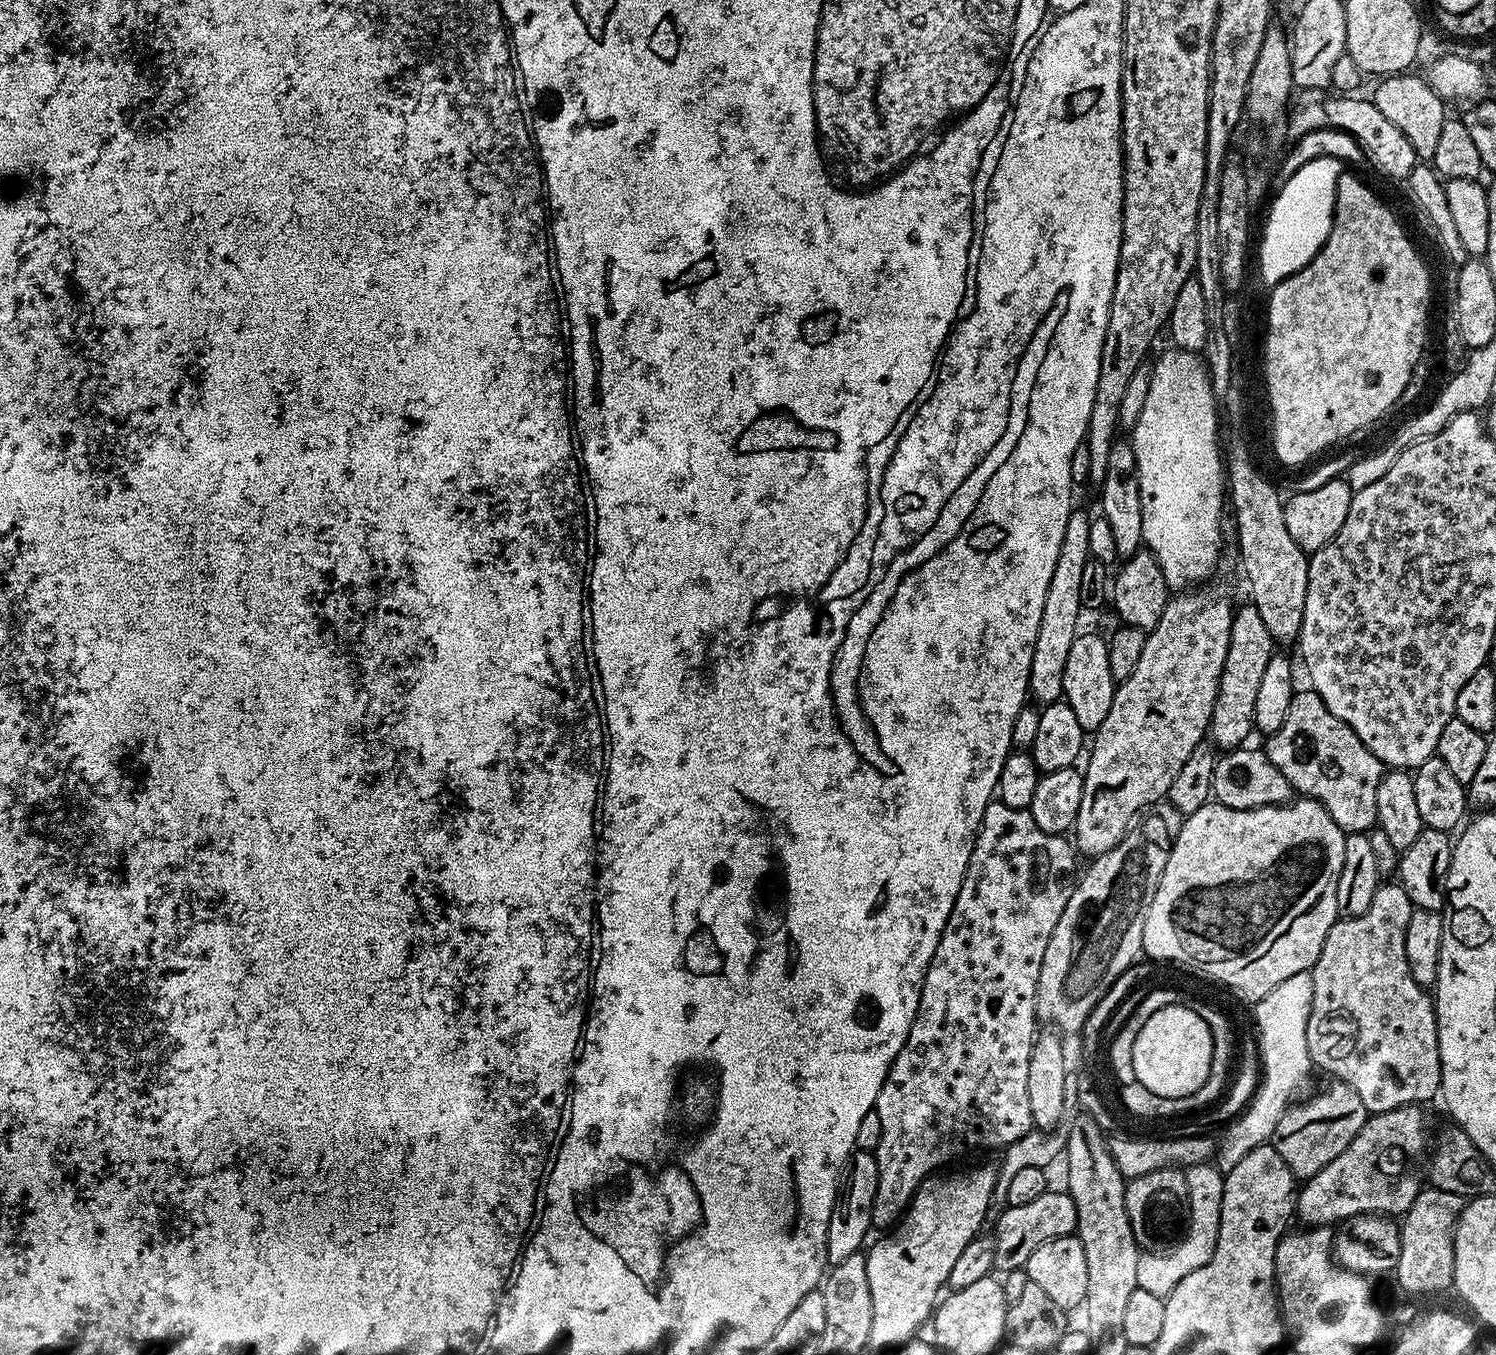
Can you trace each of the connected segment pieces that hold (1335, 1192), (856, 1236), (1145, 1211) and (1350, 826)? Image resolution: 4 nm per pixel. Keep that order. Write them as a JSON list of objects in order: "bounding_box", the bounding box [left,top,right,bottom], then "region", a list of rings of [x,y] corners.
[{"bounding_box":[1295,1104,1430,1226],"region":[[[1407,1104],[1401,1108],[1395,1108],[1394,1110],[1386,1110],[1385,1112],[1377,1112],[1369,1115],[1368,1120],[1362,1126],[1362,1130],[1358,1130],[1358,1134],[1354,1138],[1354,1142],[1350,1142],[1350,1146],[1346,1146],[1346,1150],[1342,1150],[1342,1154],[1338,1154],[1338,1158],[1334,1158],[1334,1162],[1327,1164],[1322,1170],[1318,1170],[1318,1174],[1307,1177],[1303,1181],[1304,1189],[1299,1189],[1298,1195],[1296,1196],[1296,1211],[1295,1215],[1298,1220],[1301,1220],[1301,1225],[1304,1226],[1336,1226],[1345,1220],[1349,1220],[1352,1216],[1358,1214],[1370,1214],[1371,1212],[1377,1212],[1379,1216],[1391,1216],[1393,1218],[1403,1217],[1404,1213],[1408,1211],[1409,1206],[1414,1202],[1414,1198],[1420,1192],[1422,1184],[1418,1182],[1414,1177],[1408,1176],[1408,1172],[1404,1168],[1384,1168],[1392,1160],[1392,1155],[1395,1152],[1401,1152],[1404,1156],[1420,1156],[1423,1157],[1425,1153],[1429,1151],[1430,1140],[1428,1144],[1428,1116],[1424,1113],[1425,1109],[1419,1104]]]},{"bounding_box":[826,1150,878,1265],"region":[[[859,1150],[852,1151],[848,1159],[843,1161],[842,1167],[838,1172],[836,1201],[830,1214],[828,1241],[826,1242],[829,1265],[834,1265],[842,1262],[845,1258],[850,1258],[850,1254],[861,1251],[865,1247],[866,1241],[869,1239],[868,1232],[871,1233],[873,1231],[872,1207],[874,1206],[874,1194],[877,1190],[878,1162],[875,1155]]]},{"bounding_box":[1124,1168,1188,1250],"region":[[[1159,1168],[1124,1185],[1126,1214],[1141,1249],[1160,1250],[1180,1239],[1188,1222],[1188,1183],[1181,1169]]]},{"bounding_box":[1262,691,1386,834],"region":[[[1297,691],[1290,702],[1290,711],[1286,713],[1286,722],[1282,722],[1278,731],[1271,733],[1267,740],[1268,745],[1263,745],[1262,751],[1282,774],[1286,774],[1286,782],[1290,782],[1293,793],[1319,800],[1346,834],[1367,833],[1377,827],[1376,791],[1386,766],[1364,745],[1362,738],[1346,726],[1346,722],[1330,714],[1317,692]]]}]

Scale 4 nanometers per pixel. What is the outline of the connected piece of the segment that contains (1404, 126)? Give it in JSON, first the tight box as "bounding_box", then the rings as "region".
{"bounding_box":[1370,74,1446,162],"region":[[[1397,74],[1383,77],[1377,83],[1380,85],[1370,93],[1370,99],[1393,126],[1398,126],[1398,130],[1402,130],[1402,134],[1406,134],[1406,139],[1410,141],[1410,146],[1414,146],[1417,157],[1421,161],[1431,162],[1446,119],[1446,113],[1444,113],[1446,101],[1428,85],[1427,79],[1423,75],[1412,75]]]}

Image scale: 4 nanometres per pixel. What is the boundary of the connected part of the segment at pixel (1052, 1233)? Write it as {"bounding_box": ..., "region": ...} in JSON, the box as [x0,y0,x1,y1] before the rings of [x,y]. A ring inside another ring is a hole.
{"bounding_box":[993,1190,1078,1273],"region":[[[1049,1190],[1042,1194],[1042,1198],[1034,1198],[1034,1202],[1026,1202],[1026,1206],[1005,1207],[1004,1213],[996,1220],[993,1262],[1001,1273],[1008,1273],[1016,1268],[1023,1268],[1024,1264],[1042,1246],[1042,1242],[1050,1242],[1054,1238],[1071,1236],[1076,1231],[1078,1210],[1074,1206],[1074,1198],[1067,1191]]]}

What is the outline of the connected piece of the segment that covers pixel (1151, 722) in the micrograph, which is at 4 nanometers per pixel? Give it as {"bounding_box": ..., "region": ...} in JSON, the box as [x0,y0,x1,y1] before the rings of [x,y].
{"bounding_box":[1074,588,1234,858],"region":[[[1220,588],[1192,591],[1181,591],[1169,599],[1158,626],[1148,632],[1138,666],[1134,666],[1134,674],[1117,683],[1116,693],[1110,702],[1110,714],[1106,714],[1102,726],[1091,737],[1088,768],[1083,769],[1082,806],[1078,806],[1074,829],[1074,848],[1081,857],[1095,858],[1114,850],[1137,817],[1145,811],[1143,808],[1167,797],[1170,782],[1178,778],[1178,770],[1182,770],[1194,746],[1205,743],[1209,735],[1218,682],[1222,678],[1222,666],[1226,666],[1230,646],[1234,603]]]}

